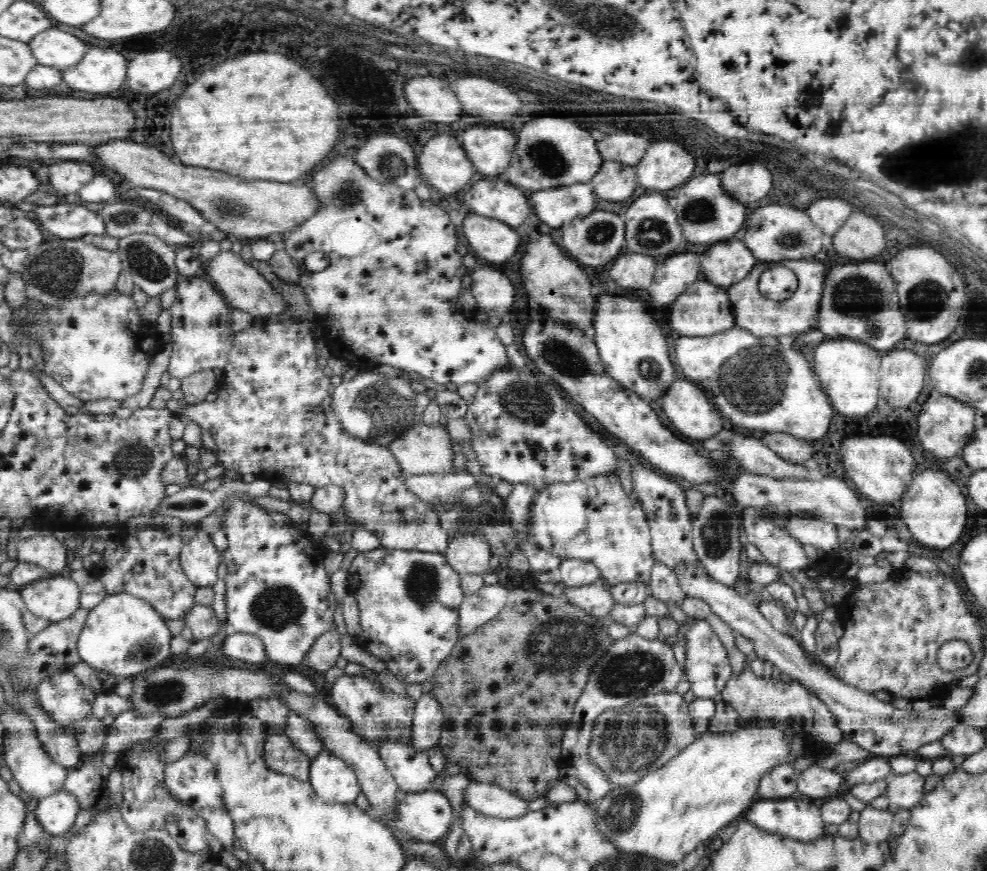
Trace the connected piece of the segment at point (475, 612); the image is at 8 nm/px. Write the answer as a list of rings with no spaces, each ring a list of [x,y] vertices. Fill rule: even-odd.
[[[495,583],[485,584],[474,594],[465,595],[459,610],[457,636],[473,633],[483,624],[494,620],[508,600],[508,591],[500,583]]]

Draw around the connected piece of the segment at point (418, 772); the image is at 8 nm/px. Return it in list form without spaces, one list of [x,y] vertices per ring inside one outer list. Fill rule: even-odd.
[[[386,742],[378,755],[398,783],[401,794],[435,790],[430,782],[438,775],[430,765],[427,751],[413,750],[403,742]]]

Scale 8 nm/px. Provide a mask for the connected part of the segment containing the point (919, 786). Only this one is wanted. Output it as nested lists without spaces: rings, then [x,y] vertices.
[[[916,772],[891,775],[888,778],[885,795],[890,799],[891,806],[912,810],[925,796],[925,777]]]

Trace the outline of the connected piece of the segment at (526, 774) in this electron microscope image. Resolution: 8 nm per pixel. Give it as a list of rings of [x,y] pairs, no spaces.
[[[484,726],[476,728],[452,728],[442,730],[439,747],[446,759],[468,771],[478,782],[500,785],[514,795],[531,802],[548,794],[554,780],[560,779],[562,728],[541,727],[510,730],[492,730]]]

